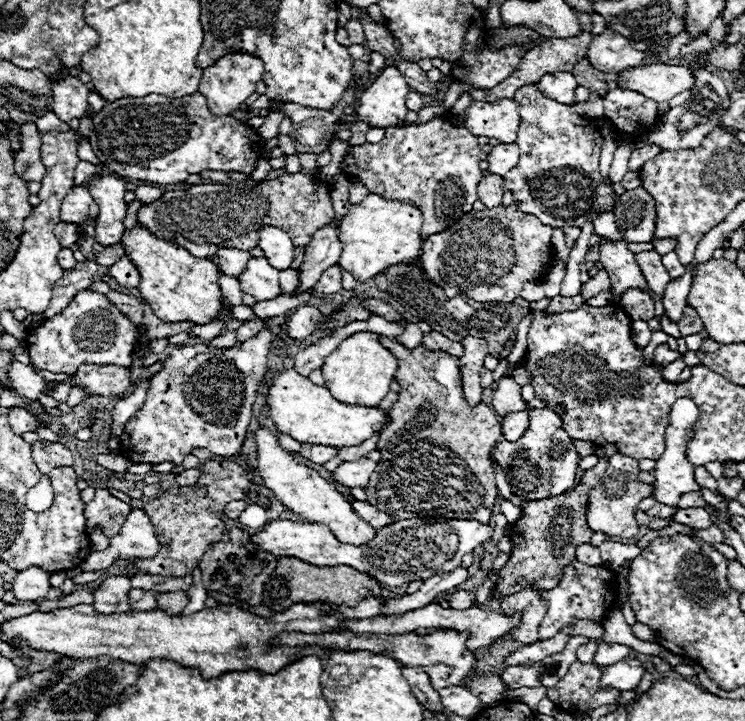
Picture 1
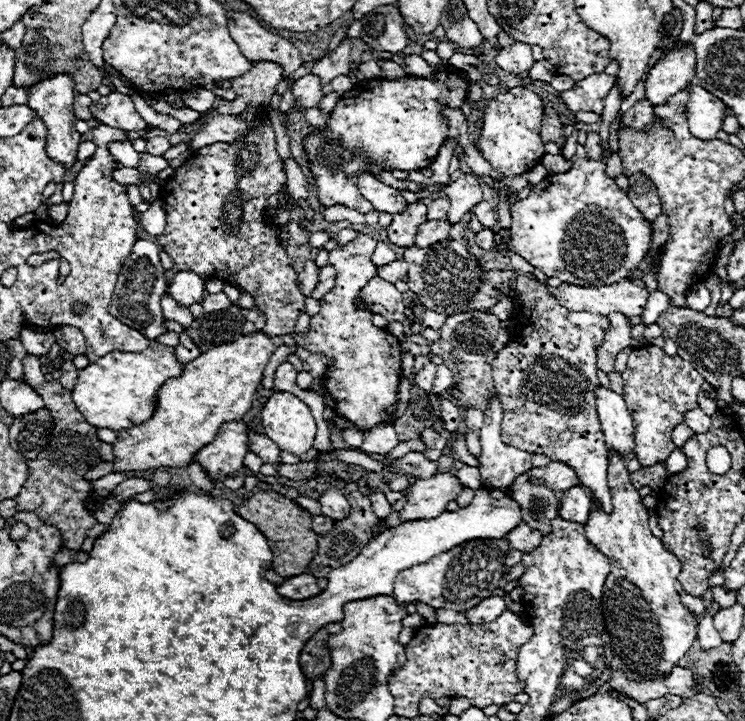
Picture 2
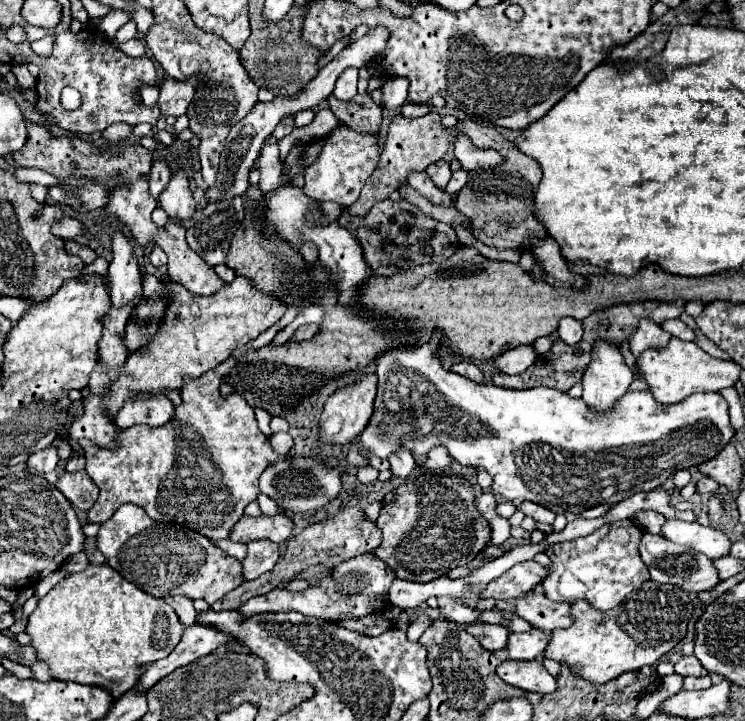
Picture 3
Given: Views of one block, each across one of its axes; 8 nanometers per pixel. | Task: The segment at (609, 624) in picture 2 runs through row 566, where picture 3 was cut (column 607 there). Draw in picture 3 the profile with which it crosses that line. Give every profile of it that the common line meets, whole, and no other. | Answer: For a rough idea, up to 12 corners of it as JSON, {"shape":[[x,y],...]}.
{"shape":[[648,580],[608,612],[570,606],[544,658],[604,684],[686,636],[684,590]]}

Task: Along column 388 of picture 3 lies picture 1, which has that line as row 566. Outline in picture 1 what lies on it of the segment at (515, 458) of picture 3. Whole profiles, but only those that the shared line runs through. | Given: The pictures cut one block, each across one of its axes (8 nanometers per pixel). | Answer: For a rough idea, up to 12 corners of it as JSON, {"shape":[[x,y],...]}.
{"shape":[[404,518],[370,544],[326,524],[274,520],[260,550],[352,566],[382,586],[460,566],[488,524]]}

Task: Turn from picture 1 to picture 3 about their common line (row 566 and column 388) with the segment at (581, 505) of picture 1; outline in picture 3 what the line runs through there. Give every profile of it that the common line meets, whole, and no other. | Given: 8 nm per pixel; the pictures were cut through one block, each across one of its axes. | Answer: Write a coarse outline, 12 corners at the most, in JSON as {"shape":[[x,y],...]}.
{"shape":[[418,474],[384,504],[374,554],[430,582],[490,540],[460,476]]}

